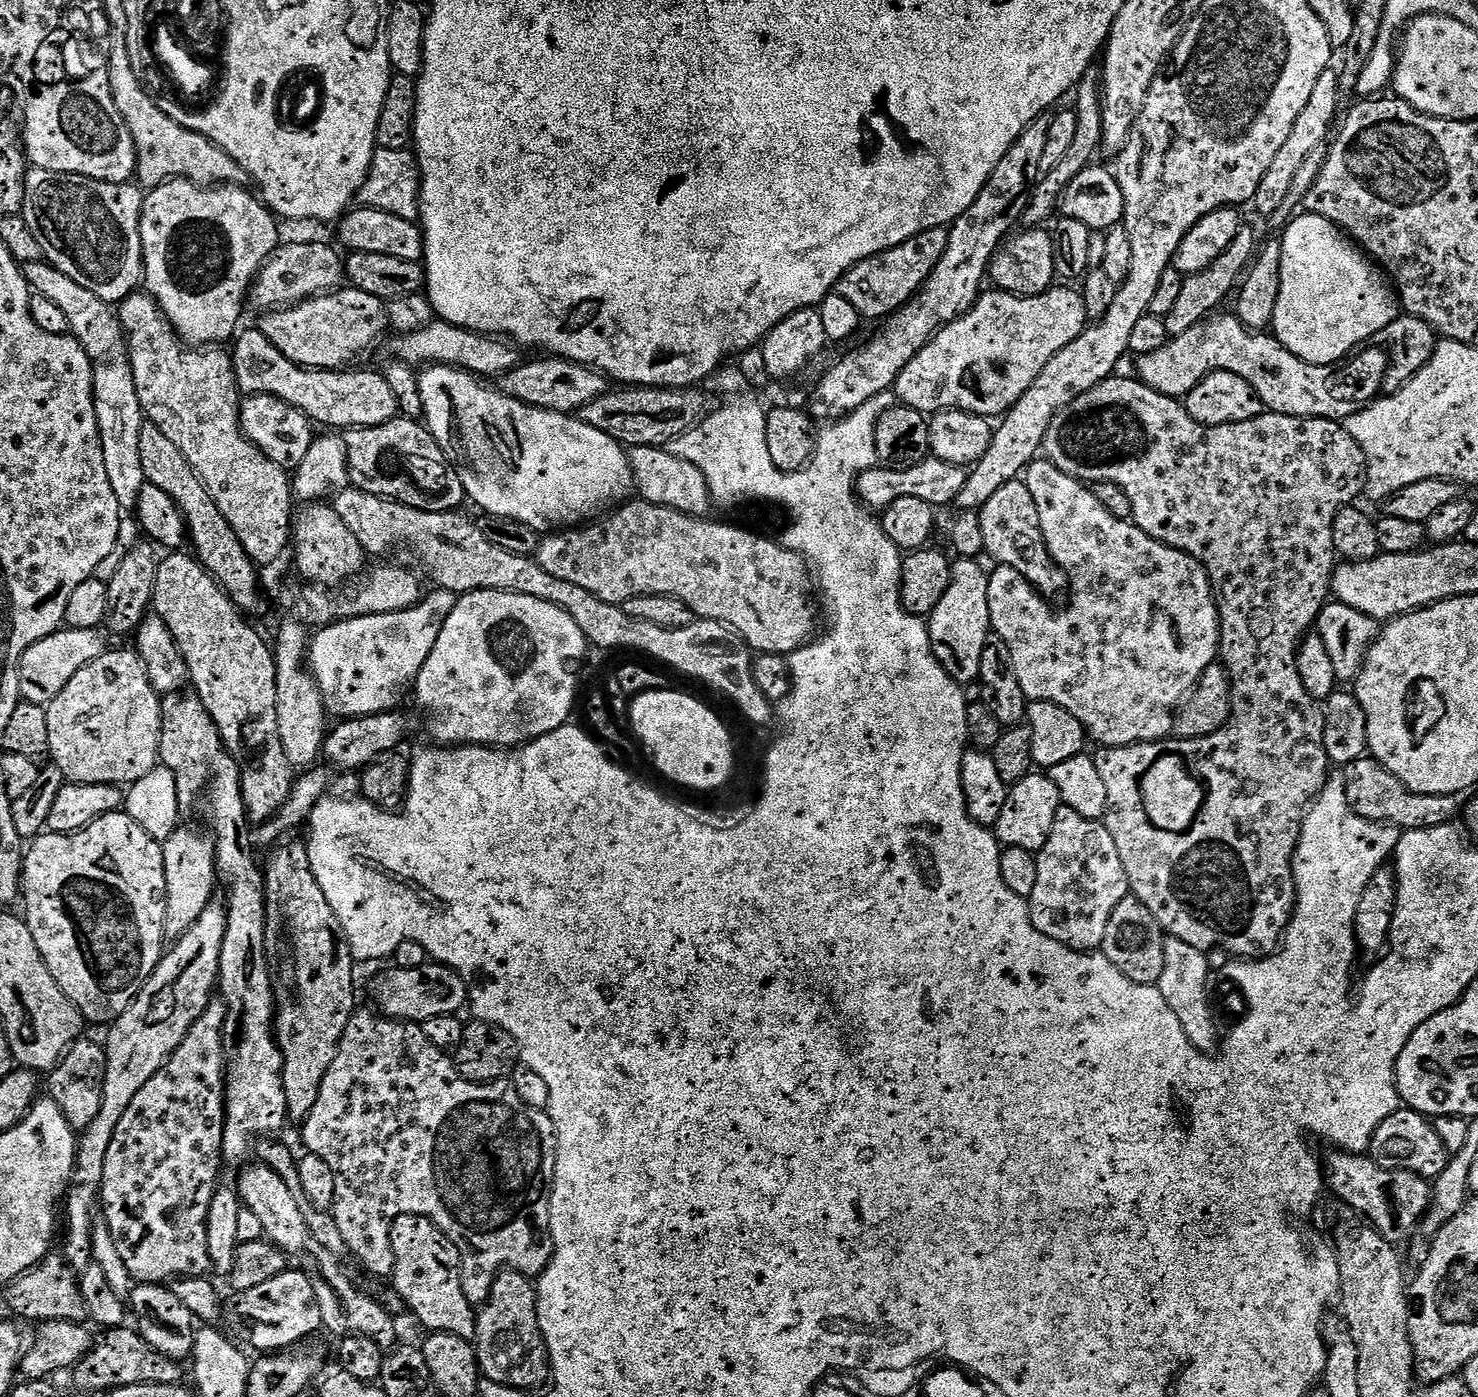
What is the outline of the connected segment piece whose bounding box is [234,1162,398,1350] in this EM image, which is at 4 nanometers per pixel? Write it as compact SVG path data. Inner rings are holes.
M259 1162L249 1163L241 1167L239 1172L240 1181L235 1181L234 1187L240 1197L240 1203L260 1219L265 1237L289 1254L295 1253L296 1244L304 1244L305 1250L308 1251L304 1256L302 1268L312 1279L323 1331L333 1332L336 1338L368 1338L383 1350L397 1347L393 1313L387 1312L377 1297L375 1300L374 1297L359 1292L355 1282L344 1273L344 1268L340 1265L343 1263L332 1256L326 1246L314 1242L314 1234L310 1234L310 1226L306 1226L306 1218L302 1218L302 1210L298 1210L298 1202L294 1194L290 1194L290 1186L282 1182L282 1178L273 1168Z

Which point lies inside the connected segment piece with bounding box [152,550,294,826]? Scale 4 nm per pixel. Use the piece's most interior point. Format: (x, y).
(232, 670)

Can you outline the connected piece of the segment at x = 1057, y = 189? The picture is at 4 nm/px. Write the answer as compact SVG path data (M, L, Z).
M1093 66L1086 70L1086 74L1076 84L1074 89L1074 97L1076 96L1076 105L1074 111L1078 118L1078 134L1074 134L1074 143L1068 147L1066 155L1062 157L1062 162L1058 162L1058 166L1054 166L1054 170L1043 173L1035 181L1034 187L1031 189L1030 195L1027 197L1022 213L1022 220L1028 226L1044 226L1057 215L1060 207L1060 199L1066 190L1066 186L1070 186L1070 182L1074 182L1074 178L1078 178L1078 174L1082 174L1082 170L1086 170L1093 163L1092 160L1101 151L1100 143L1102 142L1102 72L1099 67Z

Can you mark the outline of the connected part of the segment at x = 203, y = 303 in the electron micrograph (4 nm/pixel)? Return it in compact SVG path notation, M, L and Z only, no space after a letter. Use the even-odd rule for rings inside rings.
M168 180L145 195L140 215L144 247L142 284L189 346L220 346L225 343L223 340L231 341L237 335L252 282L282 243L272 209L248 190L234 184L201 186L192 180Z

